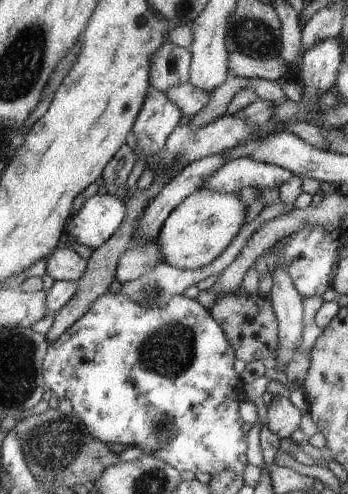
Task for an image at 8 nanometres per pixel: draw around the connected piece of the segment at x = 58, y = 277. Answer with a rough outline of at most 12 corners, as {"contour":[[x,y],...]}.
{"contour":[[72,246],[46,259],[55,281],[78,281],[87,261]]}

